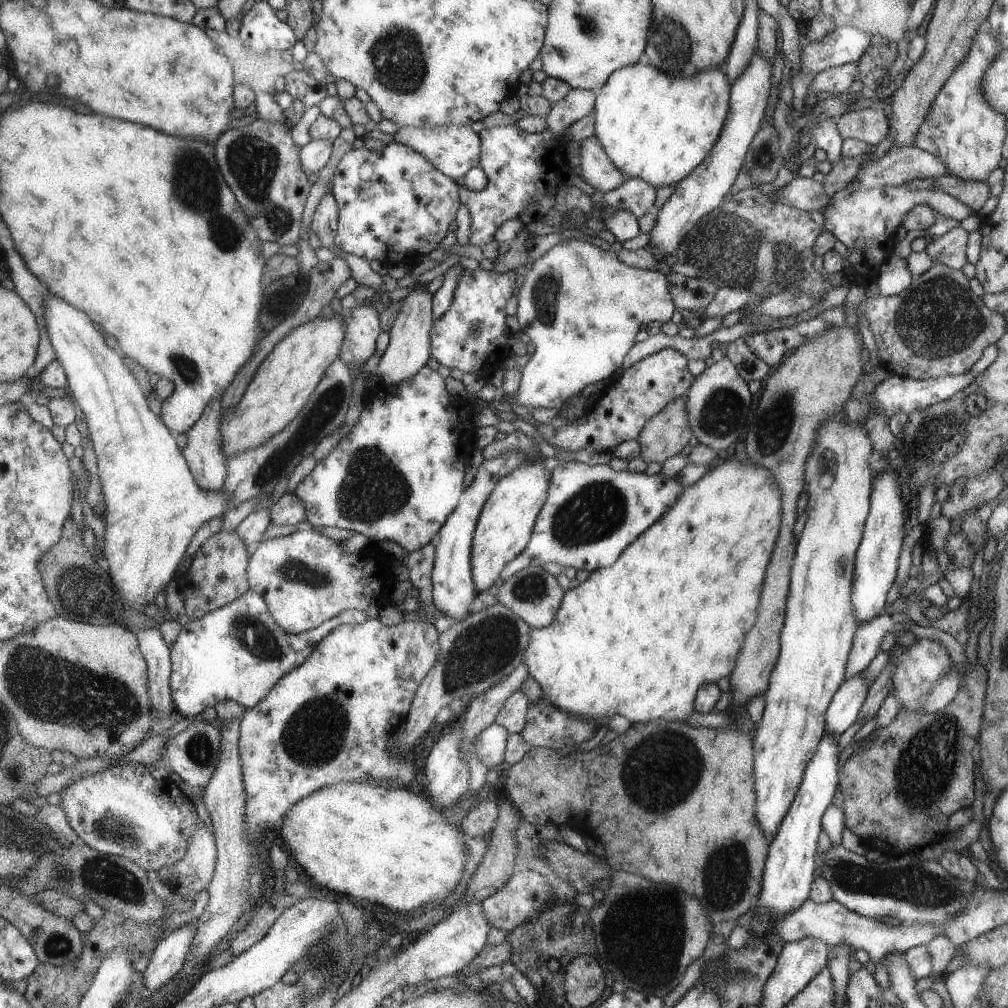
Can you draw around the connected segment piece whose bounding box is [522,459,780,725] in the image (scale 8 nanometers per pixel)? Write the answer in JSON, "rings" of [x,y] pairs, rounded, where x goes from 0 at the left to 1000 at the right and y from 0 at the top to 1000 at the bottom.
{"rings":[[[720,456],[707,466],[702,466],[696,474],[686,482],[682,482],[675,490],[670,501],[663,509],[645,525],[641,525],[631,536],[618,546],[617,552],[607,562],[595,563],[586,567],[585,572],[573,579],[573,582],[563,584],[559,591],[557,601],[552,607],[550,617],[540,623],[527,623],[524,629],[525,640],[520,647],[520,661],[525,670],[536,679],[539,692],[548,700],[565,710],[579,712],[581,716],[599,719],[601,712],[610,708],[619,710],[623,716],[637,717],[646,714],[659,713],[665,716],[679,716],[689,706],[689,690],[698,677],[711,677],[722,671],[728,665],[728,657],[732,657],[733,649],[741,637],[740,627],[744,627],[750,615],[752,593],[756,585],[758,565],[762,562],[774,520],[774,484],[769,471],[764,466],[749,459],[743,461],[733,456]]]}

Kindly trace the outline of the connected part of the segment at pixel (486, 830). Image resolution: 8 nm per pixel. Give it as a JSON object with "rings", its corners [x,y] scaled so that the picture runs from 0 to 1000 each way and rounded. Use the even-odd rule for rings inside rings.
{"rings":[[[488,794],[476,796],[462,808],[456,823],[466,832],[480,829],[486,837],[494,808],[494,800]]]}

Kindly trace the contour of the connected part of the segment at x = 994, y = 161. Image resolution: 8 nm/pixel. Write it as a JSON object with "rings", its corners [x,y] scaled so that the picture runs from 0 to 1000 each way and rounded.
{"rings":[[[976,21],[959,56],[924,103],[920,117],[909,133],[907,145],[929,155],[938,165],[940,172],[952,179],[978,179],[980,173],[990,167],[990,161],[994,157],[992,147],[998,135],[998,114],[980,101],[975,83],[980,69],[995,50],[996,46],[987,30],[984,30],[982,22]]]}

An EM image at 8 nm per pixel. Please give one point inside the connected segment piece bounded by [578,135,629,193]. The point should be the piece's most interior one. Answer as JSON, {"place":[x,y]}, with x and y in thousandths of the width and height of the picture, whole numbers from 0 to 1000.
{"place":[591,168]}

